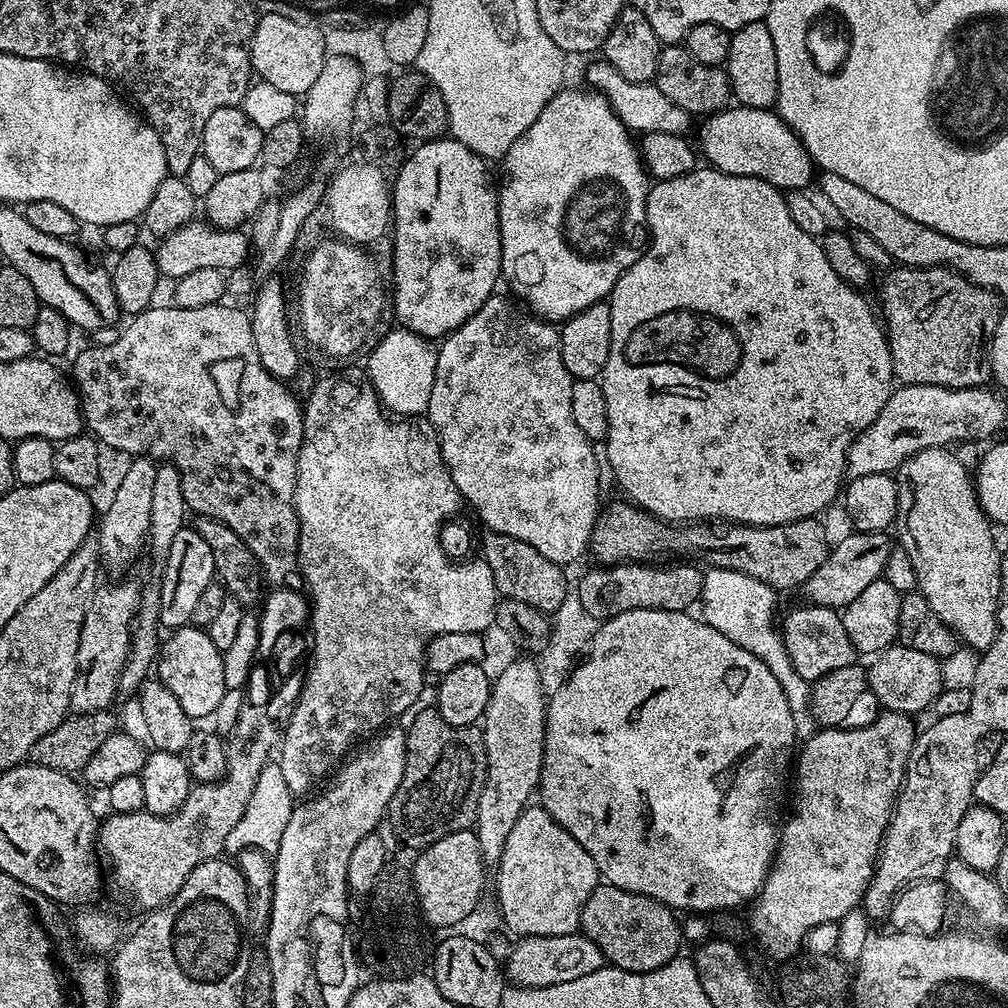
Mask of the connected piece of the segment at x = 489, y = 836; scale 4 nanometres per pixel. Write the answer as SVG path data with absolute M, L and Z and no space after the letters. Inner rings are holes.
M532 658L512 660L500 673L495 673L492 680L492 693L482 717L482 735L484 749L488 752L488 773L484 789L478 802L474 831L478 838L478 846L482 850L485 865L499 865L502 850L506 846L506 838L510 838L510 830L514 830L514 822L529 807L531 798L540 787L540 767L544 764L544 727L548 718L548 700L539 676L539 666Z

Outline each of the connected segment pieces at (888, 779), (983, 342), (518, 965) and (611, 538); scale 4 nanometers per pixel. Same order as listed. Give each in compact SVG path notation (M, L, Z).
M881 711L880 715L861 728L820 728L812 733L809 740L803 741L798 752L798 759L794 764L794 784L796 780L796 801L792 804L792 813L787 813L780 830L780 845L776 848L776 855L772 862L772 868L768 871L768 877L764 880L764 887L755 900L751 901L748 912L748 924L756 935L756 940L779 962L787 961L801 951L806 934L814 930L814 926L822 926L822 922L838 922L844 916L853 915L863 905L864 895L872 881L872 875L876 869L876 860L880 857L880 843L884 841L884 831L888 829L888 823L892 817L892 811L896 805L896 795L900 793L900 787L904 781L904 769L908 767L908 759L912 753L912 743L916 741L918 728L912 725L913 717L902 712Z
M896 266L887 273L880 288L884 303L882 320L886 325L892 374L901 385L929 384L947 388L978 388L989 383L988 343L992 341L1002 311L1001 297L989 288L980 288L950 268L905 268Z
M576 932L561 936L526 936L515 943L516 949L513 952L511 949L506 956L506 976L513 985L522 988L574 982L574 978L582 978L582 974L594 974L594 970L606 964L602 950L594 946L590 937Z
M631 502L612 504L596 517L590 545L591 555L596 555L601 565L648 562L656 551L685 552L685 557L705 560L705 565L738 570L766 582L772 588L799 589L826 562L830 551L828 532L819 519L795 520L778 526L754 526L753 524L725 523L723 526L673 527L636 507Z

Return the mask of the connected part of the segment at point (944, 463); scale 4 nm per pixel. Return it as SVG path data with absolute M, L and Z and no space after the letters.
M931 448L930 450L922 450L918 454L914 454L910 458L906 458L906 462L902 462L902 466L896 469L894 475L896 477L896 485L898 486L898 510L896 511L896 524L900 528L900 540L898 536L899 547L906 550L906 554L910 558L910 562L914 562L914 574L918 574L917 589L924 600L930 606L930 610L954 633L957 641L961 645L969 644L972 648L983 650L989 648L996 637L996 611L998 610L998 602L1000 601L1000 558L1001 549L996 549L996 536L994 525L988 519L988 515L982 510L980 499L976 496L976 485L974 476L971 471L964 469L964 464L955 456L955 451L948 448Z

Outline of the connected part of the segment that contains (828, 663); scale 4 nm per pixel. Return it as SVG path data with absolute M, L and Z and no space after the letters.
M807 602L801 604L801 608L794 609L785 618L782 627L786 654L790 654L794 670L798 670L804 680L815 682L830 674L830 670L842 670L842 666L857 663L858 653L846 634L843 615L834 608L823 608Z

